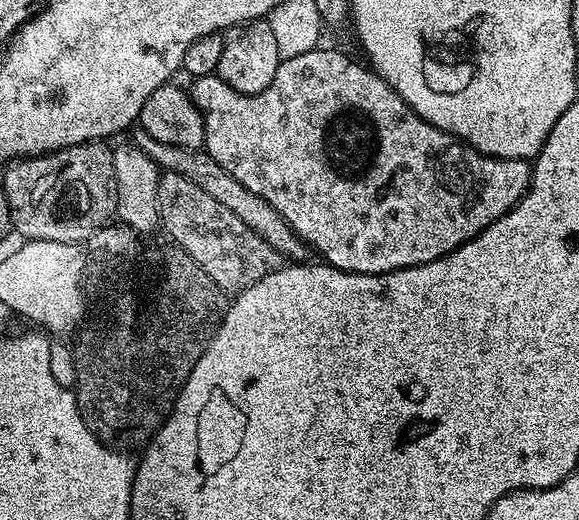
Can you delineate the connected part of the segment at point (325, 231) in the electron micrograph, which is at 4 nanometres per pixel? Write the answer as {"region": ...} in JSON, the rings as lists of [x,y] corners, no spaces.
{"region":[[[317,48],[310,52],[302,52],[302,56],[290,56],[281,61],[278,72],[274,72],[274,80],[270,80],[270,84],[262,92],[257,94],[243,94],[242,92],[234,92],[234,88],[230,88],[230,84],[226,84],[222,79],[216,77],[215,74],[207,74],[201,78],[191,79],[190,97],[193,105],[203,114],[204,119],[204,144],[203,149],[207,150],[208,155],[215,160],[222,168],[226,168],[226,172],[230,172],[230,176],[234,176],[234,180],[238,180],[238,184],[244,184],[246,188],[250,188],[250,192],[254,192],[254,196],[260,196],[262,200],[266,200],[266,204],[270,204],[278,211],[286,220],[286,224],[290,224],[290,228],[294,228],[296,235],[304,241],[313,251],[316,250],[321,254],[323,261],[327,265],[338,268],[339,270],[347,270],[349,274],[385,274],[391,270],[405,270],[407,266],[421,266],[427,262],[438,260],[442,256],[446,256],[451,250],[457,250],[462,244],[466,244],[474,236],[478,236],[490,224],[494,224],[494,220],[498,220],[510,208],[514,208],[514,204],[518,204],[518,200],[528,190],[528,185],[532,183],[532,168],[525,159],[522,158],[492,158],[488,154],[480,154],[473,146],[466,146],[460,139],[447,134],[445,130],[434,128],[434,124],[430,124],[426,120],[422,120],[422,116],[418,116],[410,108],[410,104],[406,104],[406,100],[402,100],[402,96],[398,96],[398,92],[394,92],[394,88],[384,78],[379,78],[375,70],[367,65],[355,62],[352,58],[346,58],[340,50],[324,50],[325,48]]]}

